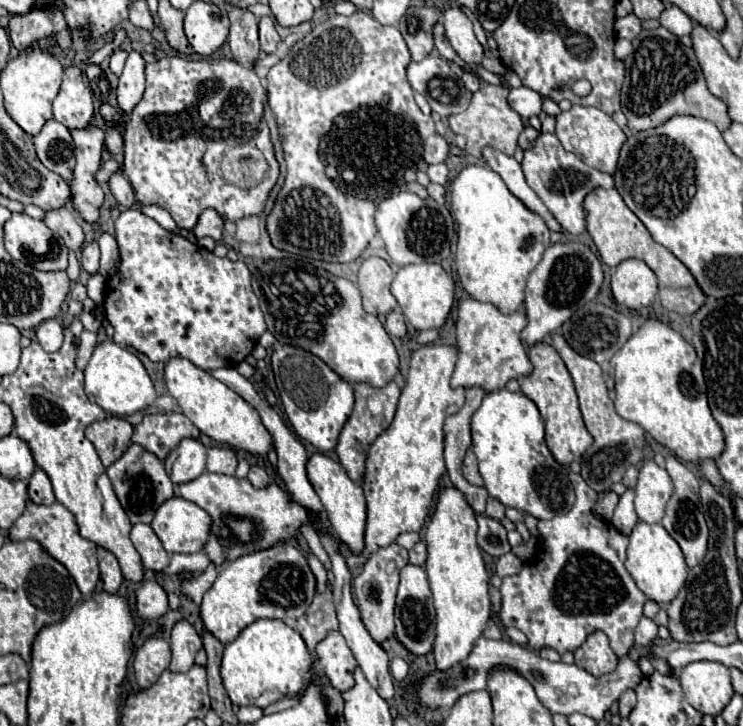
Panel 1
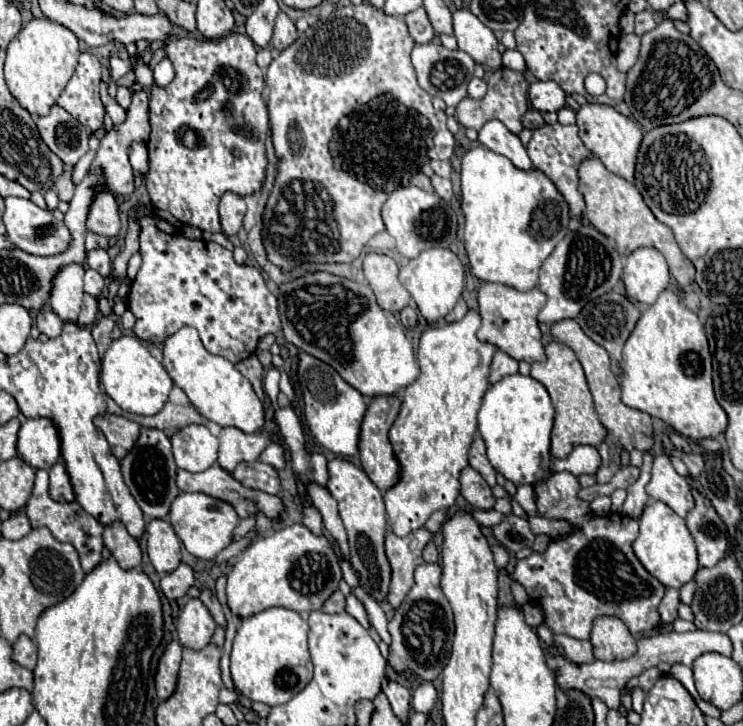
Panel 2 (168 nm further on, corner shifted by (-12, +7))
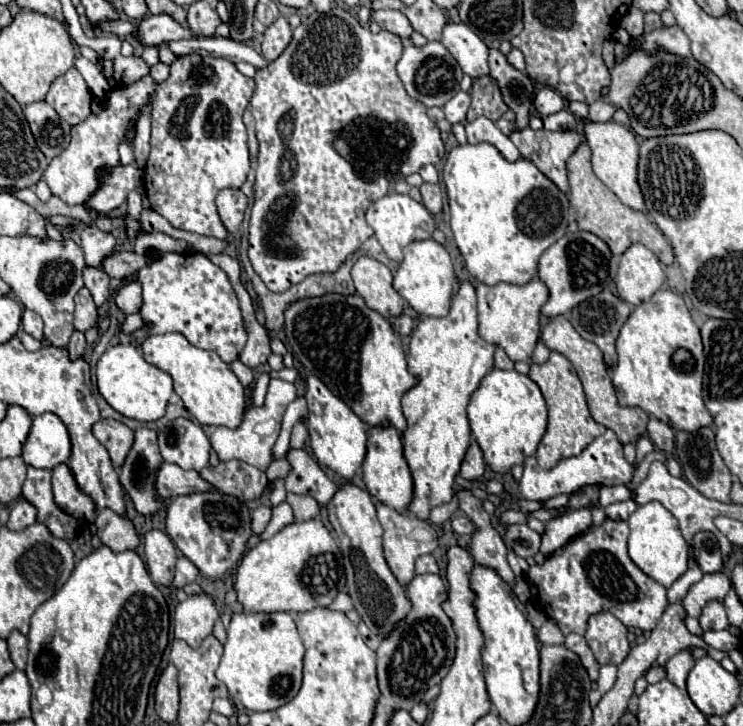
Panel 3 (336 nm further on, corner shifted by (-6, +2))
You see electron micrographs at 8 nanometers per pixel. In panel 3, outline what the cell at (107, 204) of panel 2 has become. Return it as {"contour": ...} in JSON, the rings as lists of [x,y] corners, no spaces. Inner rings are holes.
{"contour":[[[84,227],[82,229],[82,249],[84,249],[84,257],[86,257],[86,265],[92,267],[100,267],[102,259],[112,253],[116,245],[116,239],[112,233],[100,231],[98,227]]]}

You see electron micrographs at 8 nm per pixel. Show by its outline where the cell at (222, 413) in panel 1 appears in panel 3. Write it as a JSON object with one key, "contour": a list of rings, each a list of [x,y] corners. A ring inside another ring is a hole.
{"contour":[[[178,333],[146,337],[142,343],[142,351],[148,363],[166,371],[174,379],[174,391],[180,395],[190,415],[196,417],[202,425],[224,425],[236,429],[244,421],[246,389],[230,371],[230,367],[222,363],[218,353],[198,349]]]}

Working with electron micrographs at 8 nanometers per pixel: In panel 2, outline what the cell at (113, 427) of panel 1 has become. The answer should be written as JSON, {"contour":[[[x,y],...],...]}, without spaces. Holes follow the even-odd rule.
{"contour":[[[102,414],[96,418],[96,426],[104,432],[112,454],[122,460],[130,448],[134,446],[134,442],[138,440],[140,434],[140,424],[124,418],[124,416],[116,416],[116,414]]]}

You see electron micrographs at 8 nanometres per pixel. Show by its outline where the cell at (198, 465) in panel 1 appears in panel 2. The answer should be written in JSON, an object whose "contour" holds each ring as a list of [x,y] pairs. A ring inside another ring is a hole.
{"contour":[[[202,424],[178,428],[170,442],[178,468],[188,472],[202,472],[218,460],[218,438]]]}

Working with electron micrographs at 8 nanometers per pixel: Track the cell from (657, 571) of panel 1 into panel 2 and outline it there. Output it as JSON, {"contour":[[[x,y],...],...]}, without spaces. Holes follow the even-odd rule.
{"contour":[[[650,502],[644,508],[638,522],[640,532],[632,548],[642,566],[652,576],[656,576],[666,588],[682,588],[686,582],[690,582],[698,570],[698,558],[696,558],[696,544],[686,528],[686,522],[664,502]]]}

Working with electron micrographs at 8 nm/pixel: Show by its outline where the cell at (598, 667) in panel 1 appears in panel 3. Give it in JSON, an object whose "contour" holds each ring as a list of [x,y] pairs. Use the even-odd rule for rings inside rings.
{"contour":[[[608,611],[588,619],[584,637],[600,665],[620,665],[630,651],[626,627]]]}

